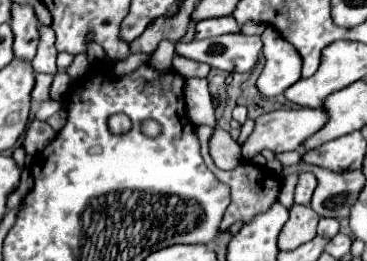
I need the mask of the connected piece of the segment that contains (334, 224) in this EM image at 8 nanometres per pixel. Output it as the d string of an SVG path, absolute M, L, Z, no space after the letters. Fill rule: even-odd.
M321 219L317 227L317 235L325 239L333 239L339 231L339 221L337 219Z

